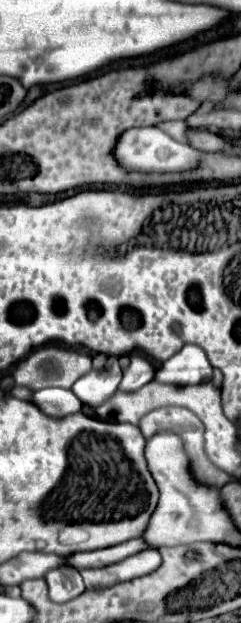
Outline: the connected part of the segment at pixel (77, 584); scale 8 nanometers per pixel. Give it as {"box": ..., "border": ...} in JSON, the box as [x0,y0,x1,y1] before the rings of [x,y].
{"box":[44,566,84,604],"border":[[[62,566],[62,568],[50,570],[44,578],[46,578],[46,584],[48,584],[48,598],[56,604],[70,602],[72,598],[76,598],[84,592],[82,576],[74,568]]]}

